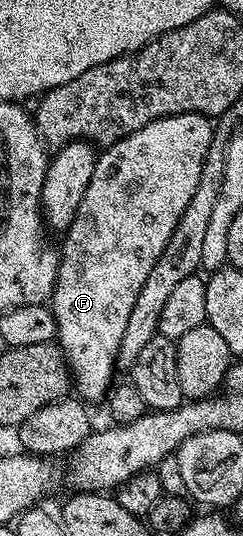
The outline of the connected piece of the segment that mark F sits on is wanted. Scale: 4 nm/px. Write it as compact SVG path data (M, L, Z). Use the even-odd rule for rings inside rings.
M197 112L163 116L142 126L142 130L134 130L134 134L107 145L96 157L90 186L86 186L86 194L82 194L82 202L78 202L78 214L74 214L74 222L70 222L62 236L64 249L60 252L60 269L54 272L56 285L50 301L56 323L55 339L64 352L71 387L81 401L103 401L113 387L112 375L118 372L116 355L122 334L126 334L130 310L134 310L134 302L138 302L146 274L150 274L154 262L162 258L162 250L166 250L166 242L170 242L174 226L178 226L178 218L182 218L182 210L190 206L190 198L194 198L194 190L198 190L208 151L214 147L212 124L209 117Z

